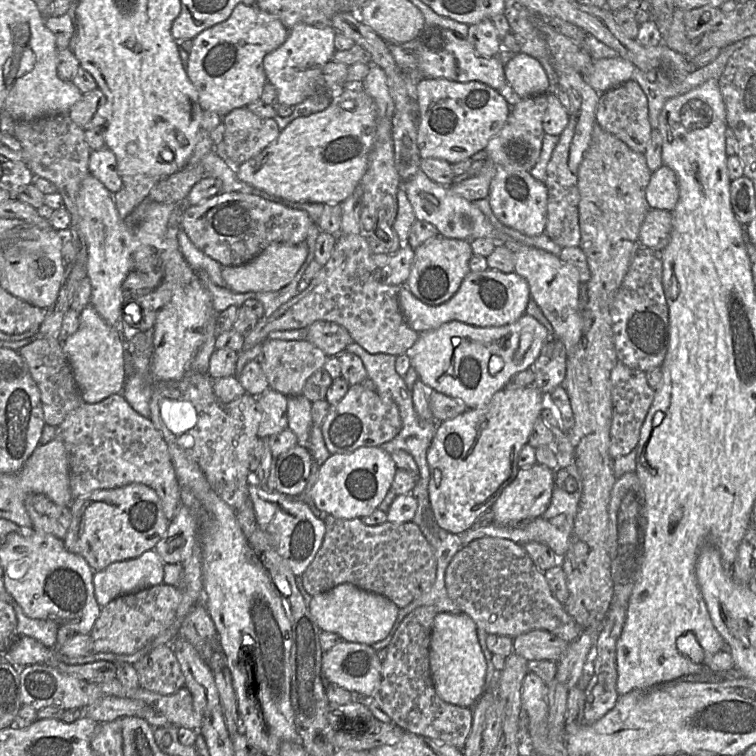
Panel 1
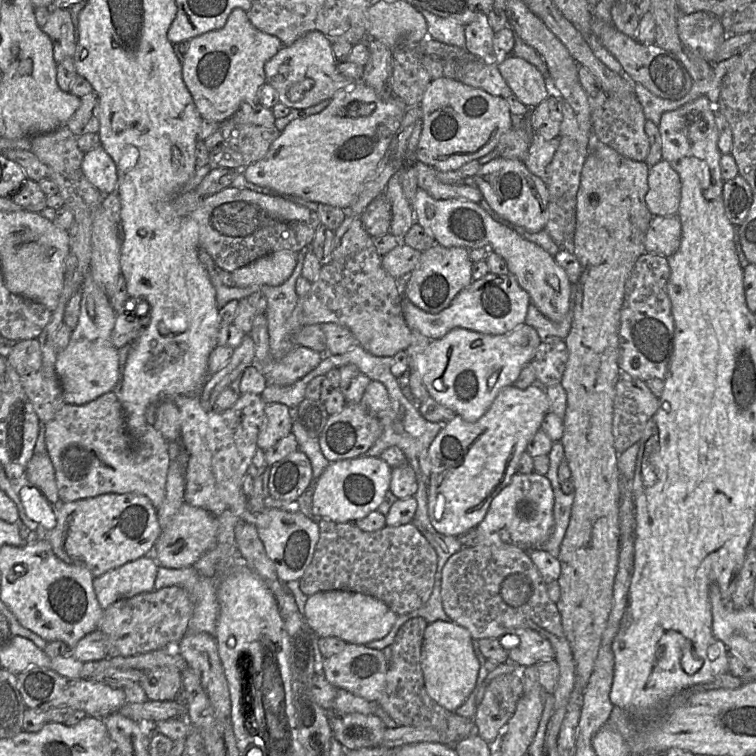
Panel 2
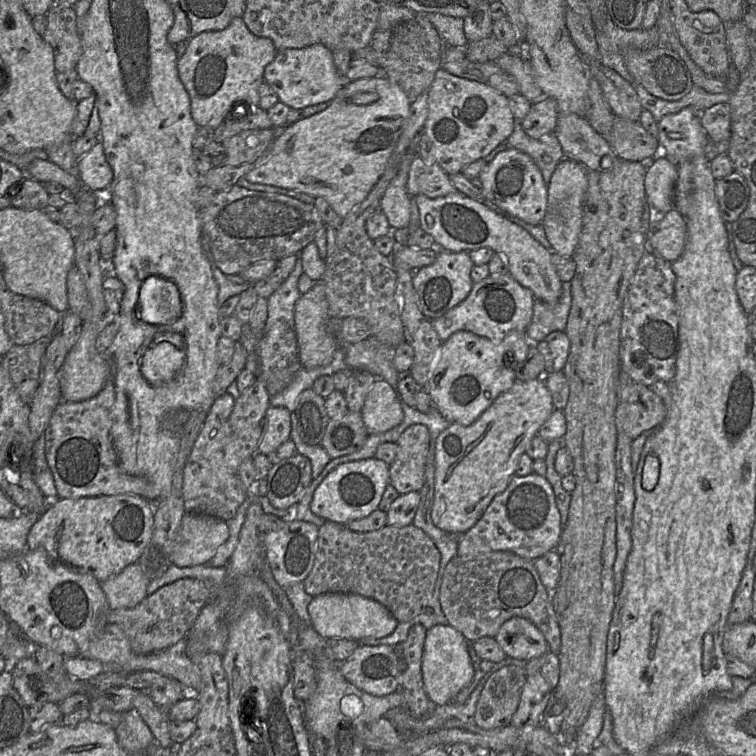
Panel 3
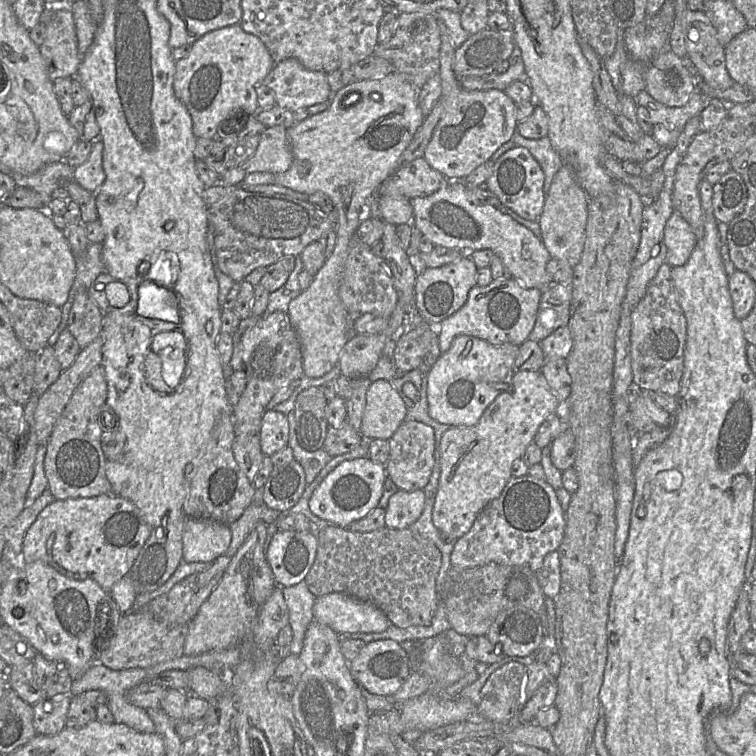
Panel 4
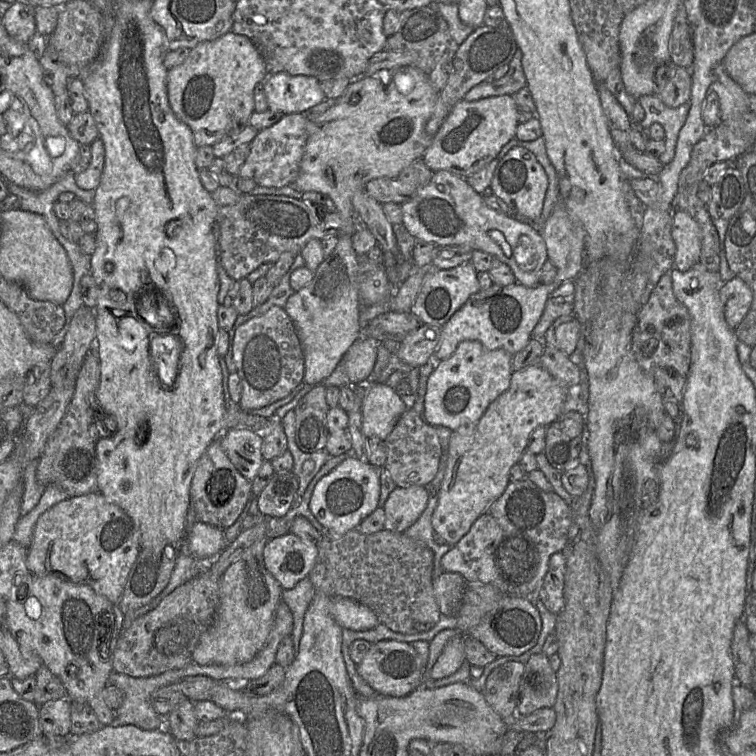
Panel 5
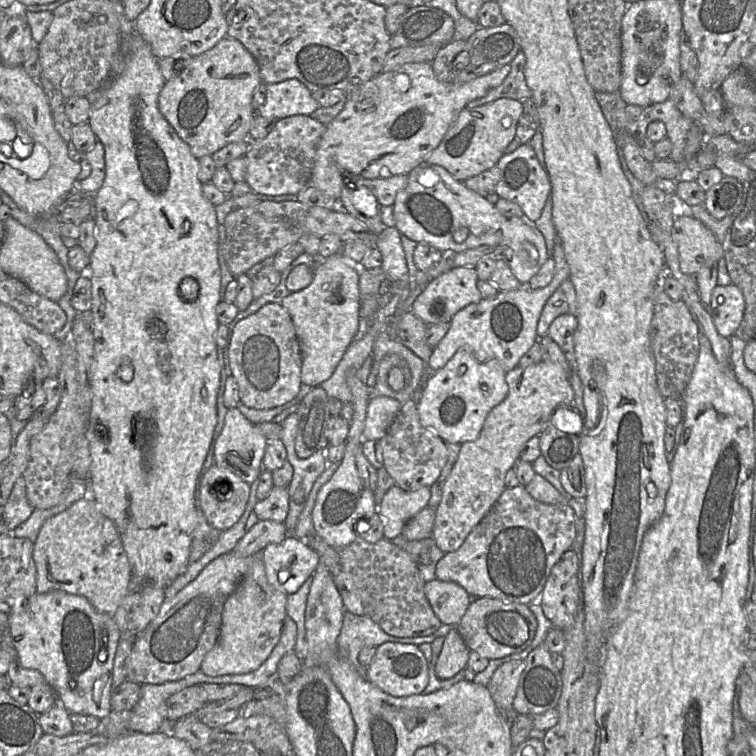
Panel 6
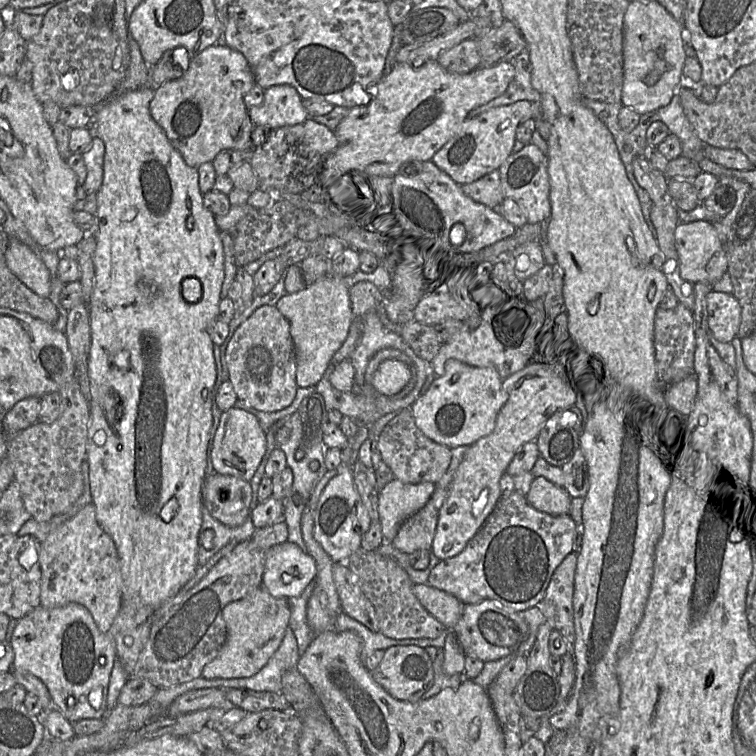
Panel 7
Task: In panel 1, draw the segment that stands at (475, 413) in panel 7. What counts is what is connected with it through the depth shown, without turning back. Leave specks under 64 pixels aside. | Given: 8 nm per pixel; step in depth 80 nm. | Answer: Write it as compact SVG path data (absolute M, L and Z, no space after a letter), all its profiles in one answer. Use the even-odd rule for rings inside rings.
M526 313L513 323L492 327L453 320L420 333L406 354L424 384L434 391L462 400L468 409L475 409L487 405L512 376L530 368L548 339L545 326Z

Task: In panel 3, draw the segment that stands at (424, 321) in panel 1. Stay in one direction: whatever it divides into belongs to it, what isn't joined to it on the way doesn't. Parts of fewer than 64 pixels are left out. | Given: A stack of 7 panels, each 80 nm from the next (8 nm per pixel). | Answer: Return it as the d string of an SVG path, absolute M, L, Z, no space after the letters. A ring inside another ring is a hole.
M510 274L489 275L474 283L468 296L439 318L431 320L442 342L457 331L469 331L492 341L501 341L511 332L526 332L535 301L533 292L520 285Z

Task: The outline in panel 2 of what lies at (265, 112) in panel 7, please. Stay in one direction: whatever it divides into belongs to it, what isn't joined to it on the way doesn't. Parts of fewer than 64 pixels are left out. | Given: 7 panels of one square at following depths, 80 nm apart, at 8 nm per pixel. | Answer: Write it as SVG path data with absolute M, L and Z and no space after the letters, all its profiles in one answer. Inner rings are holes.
M311 31L296 40L291 45L285 45L269 59L264 65L266 83L271 85L279 95L279 102L290 109L305 109L324 100L331 100L336 92L345 89L349 85L355 85L353 80L343 77L337 70L337 63L332 42L321 32Z

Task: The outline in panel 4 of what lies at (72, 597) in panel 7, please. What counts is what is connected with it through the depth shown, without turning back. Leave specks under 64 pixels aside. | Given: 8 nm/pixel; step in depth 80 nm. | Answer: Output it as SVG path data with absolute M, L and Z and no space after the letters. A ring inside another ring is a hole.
M101 494L56 500L47 505L27 530L22 563L42 561L73 580L94 580L104 591L127 575L151 528L128 499Z

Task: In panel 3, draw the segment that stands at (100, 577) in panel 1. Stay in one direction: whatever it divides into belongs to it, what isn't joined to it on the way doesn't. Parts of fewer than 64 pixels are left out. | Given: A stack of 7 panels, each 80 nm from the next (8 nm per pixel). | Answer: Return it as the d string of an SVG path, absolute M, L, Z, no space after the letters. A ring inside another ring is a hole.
M135 562L117 575L100 583L110 610L128 609L138 605L147 596L149 580Z

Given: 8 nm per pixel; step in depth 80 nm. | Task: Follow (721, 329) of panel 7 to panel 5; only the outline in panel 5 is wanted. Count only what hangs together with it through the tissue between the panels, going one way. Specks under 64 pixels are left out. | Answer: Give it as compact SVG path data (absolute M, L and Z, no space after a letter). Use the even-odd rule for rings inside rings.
M735 276L732 280L723 282L719 295L727 324L736 329L751 307L753 292L741 278Z

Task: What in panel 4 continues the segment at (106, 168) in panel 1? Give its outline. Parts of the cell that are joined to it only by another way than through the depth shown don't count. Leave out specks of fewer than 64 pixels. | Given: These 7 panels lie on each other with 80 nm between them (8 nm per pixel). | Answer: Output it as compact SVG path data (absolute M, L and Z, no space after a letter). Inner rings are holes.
M95 139L88 159L73 171L74 180L94 194L102 186L106 177L103 168L103 149L103 141Z

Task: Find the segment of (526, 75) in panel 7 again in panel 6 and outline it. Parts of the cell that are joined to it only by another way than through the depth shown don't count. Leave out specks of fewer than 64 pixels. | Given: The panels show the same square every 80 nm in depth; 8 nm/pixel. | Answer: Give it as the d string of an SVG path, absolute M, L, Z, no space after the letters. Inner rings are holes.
M520 50L510 63L510 72L504 81L497 87L491 89L485 96L473 100L467 104L468 109L485 105L500 98L522 100L532 97L532 92L526 84L524 68L526 56Z

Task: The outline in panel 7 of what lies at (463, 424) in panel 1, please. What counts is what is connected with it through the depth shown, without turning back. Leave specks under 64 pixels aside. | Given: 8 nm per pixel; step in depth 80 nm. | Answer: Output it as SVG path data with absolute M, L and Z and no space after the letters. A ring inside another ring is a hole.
M563 351L556 356L527 363L503 379L502 386L508 398L497 415L493 431L469 446L439 510L431 551L440 561L461 553L494 510L501 497L500 479L519 448L536 440L551 415L575 404L571 358Z

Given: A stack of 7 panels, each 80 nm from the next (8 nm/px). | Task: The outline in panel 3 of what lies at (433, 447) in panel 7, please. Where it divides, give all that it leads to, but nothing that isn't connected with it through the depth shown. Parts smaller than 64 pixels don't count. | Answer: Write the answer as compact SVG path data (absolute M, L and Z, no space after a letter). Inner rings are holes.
M422 424L409 426L396 441L396 456L389 465L389 482L399 494L422 488L429 442L429 430Z

